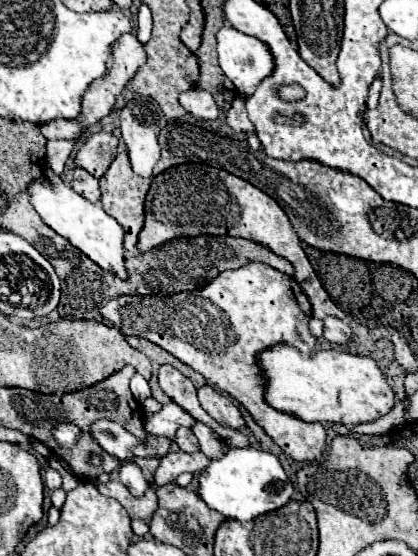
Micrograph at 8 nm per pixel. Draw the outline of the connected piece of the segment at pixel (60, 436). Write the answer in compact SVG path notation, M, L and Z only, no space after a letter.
M62 423L62 425L58 425L58 427L52 429L52 435L54 435L54 439L56 439L62 447L74 447L76 441L80 439L82 431L80 431L74 423Z

